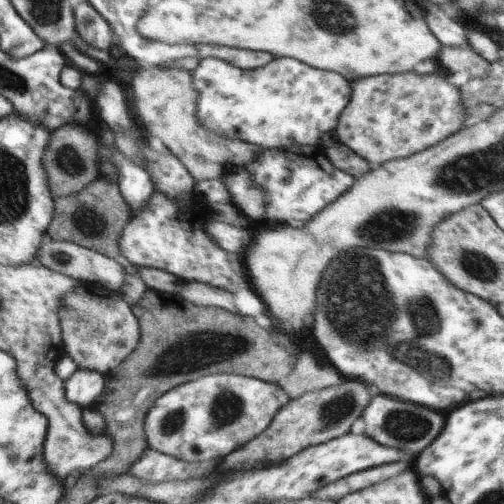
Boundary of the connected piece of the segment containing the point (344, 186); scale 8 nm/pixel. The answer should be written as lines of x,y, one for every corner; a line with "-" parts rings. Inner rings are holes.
303,146
301,148
272,148
249,163
246,170
267,190
267,210
270,220
302,228
312,221
317,213
325,210
329,204
350,191
353,177
338,169
330,162
320,147

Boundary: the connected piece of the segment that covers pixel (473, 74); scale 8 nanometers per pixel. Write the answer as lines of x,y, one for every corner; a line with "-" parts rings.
468,44
460,48
442,45
436,58
446,70
450,70
450,74
468,72
470,79
486,79
491,69
491,64
485,58
476,54

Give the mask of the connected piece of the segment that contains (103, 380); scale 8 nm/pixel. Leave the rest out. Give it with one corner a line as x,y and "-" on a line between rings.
80,367
64,383
69,400
82,408
88,408
108,387
107,378
102,373

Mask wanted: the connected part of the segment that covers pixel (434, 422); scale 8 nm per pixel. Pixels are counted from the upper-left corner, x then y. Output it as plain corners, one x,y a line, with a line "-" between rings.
374,392
362,415
366,425
366,436
387,447
400,449
405,456
412,456
413,459
424,451
430,443
433,443
434,439
440,435
440,430
445,428
444,416
440,414
440,411
396,400
378,392

